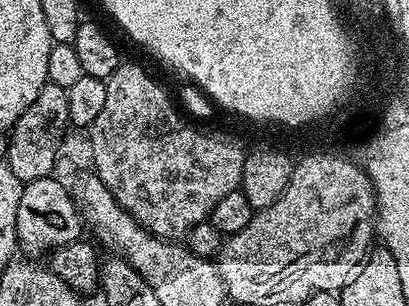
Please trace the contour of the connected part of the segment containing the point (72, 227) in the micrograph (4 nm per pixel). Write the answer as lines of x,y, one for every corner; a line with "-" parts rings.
50,175
24,184
21,202
17,202
17,244
31,258
39,258
35,256
42,252
50,254
81,236
81,217
79,209
75,207
75,197
68,185
66,188
61,181
55,179
54,175

